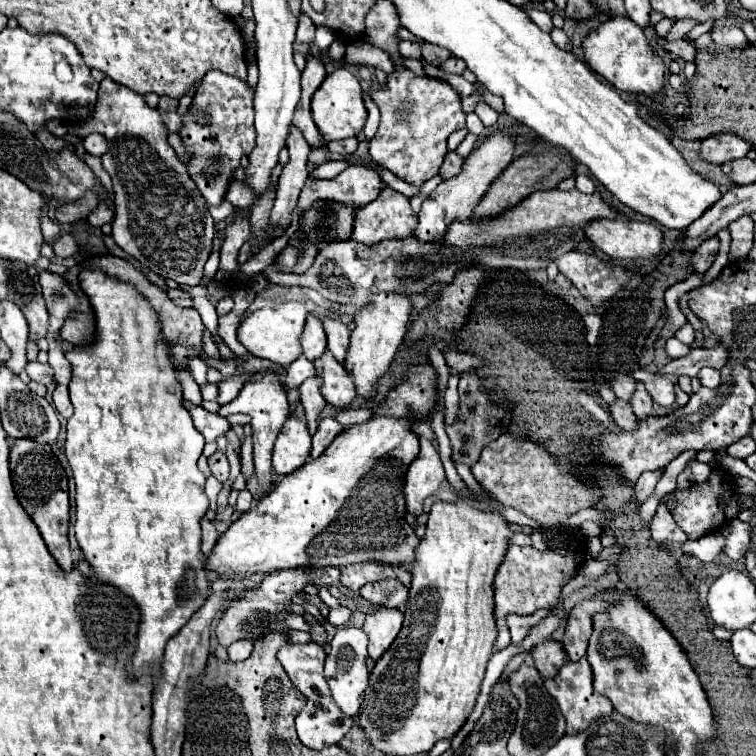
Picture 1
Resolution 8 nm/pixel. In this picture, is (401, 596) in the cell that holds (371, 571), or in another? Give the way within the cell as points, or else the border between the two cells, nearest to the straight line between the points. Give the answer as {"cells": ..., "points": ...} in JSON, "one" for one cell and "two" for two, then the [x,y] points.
{"cells":"two","points":[[358,592],[363,586],[365,586],[365,584],[385,581],[388,579],[399,580],[399,582],[401,582],[403,586],[406,586],[409,589]]}

